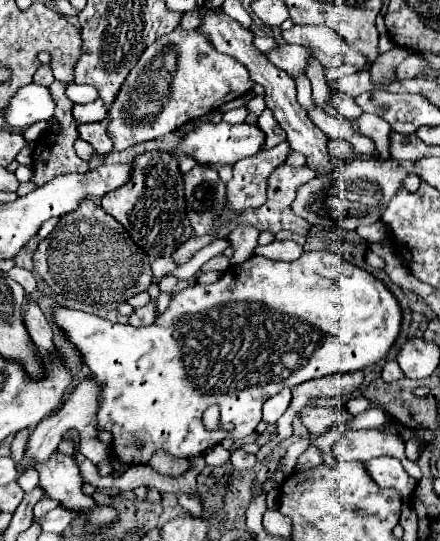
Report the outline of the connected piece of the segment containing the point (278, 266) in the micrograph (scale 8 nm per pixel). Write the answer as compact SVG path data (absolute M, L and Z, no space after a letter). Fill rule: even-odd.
M320 250L320 252L304 252L298 260L292 262L284 262L284 260L270 260L266 256L252 256L250 260L246 260L244 264L238 266L230 266L218 282L214 284L200 284L200 286L188 286L184 290L180 290L176 296L172 296L170 306L164 314L160 314L150 326L142 326L142 328L134 328L130 324L112 324L100 316L94 314L86 314L80 310L72 310L72 308L56 308L54 310L54 320L56 324L66 332L68 340L82 352L84 356L84 364L94 372L94 378L98 380L100 386L100 398L98 398L98 412L96 412L96 422L98 422L98 430L108 430L112 432L114 440L112 440L112 456L118 458L122 464L126 466L134 466L134 464L150 464L150 458L158 452L164 450L166 454L170 454L172 458L196 458L196 456L204 456L206 450L210 450L212 446L220 444L224 438L234 438L234 440L242 440L246 436L250 436L258 422L262 420L262 406L264 402L278 394L284 386L298 386L306 380L314 380L314 378L322 378L322 376L330 376L336 372L356 372L368 366L374 366L376 362L384 360L392 346L398 340L400 328L402 328L402 306L396 300L396 296L388 290L388 286L374 278L368 270L344 260L340 254L328 252L328 250ZM208 406L218 406L220 408L220 426L224 426L224 422L234 422L234 430L208 430L202 424L202 416L204 410ZM136 442L144 442L144 448L138 448Z

